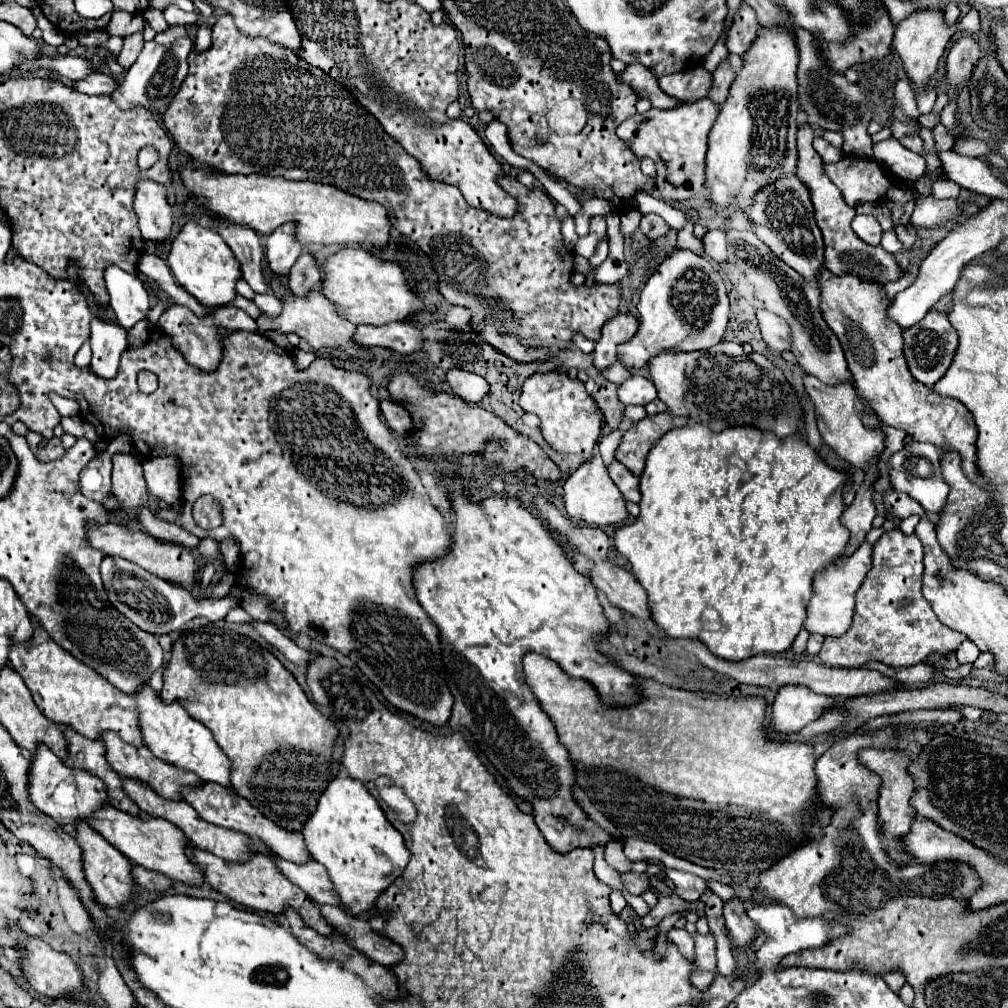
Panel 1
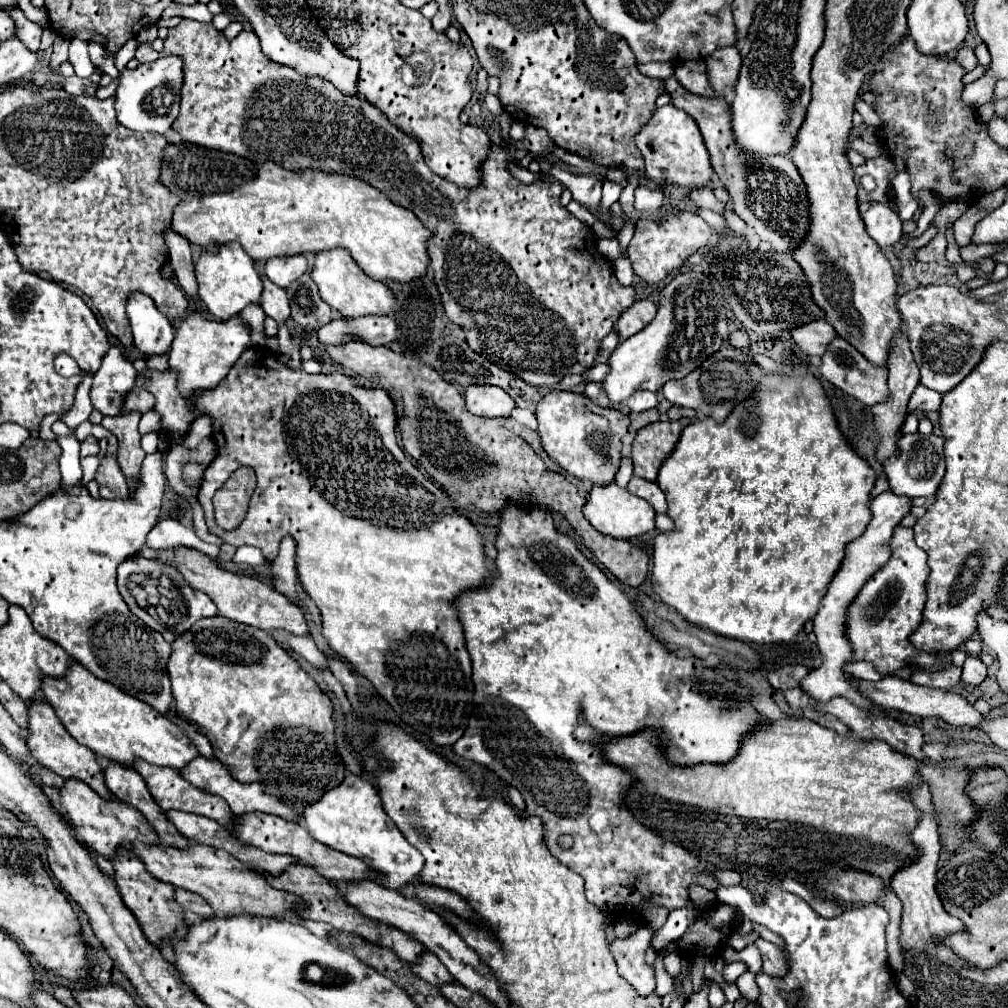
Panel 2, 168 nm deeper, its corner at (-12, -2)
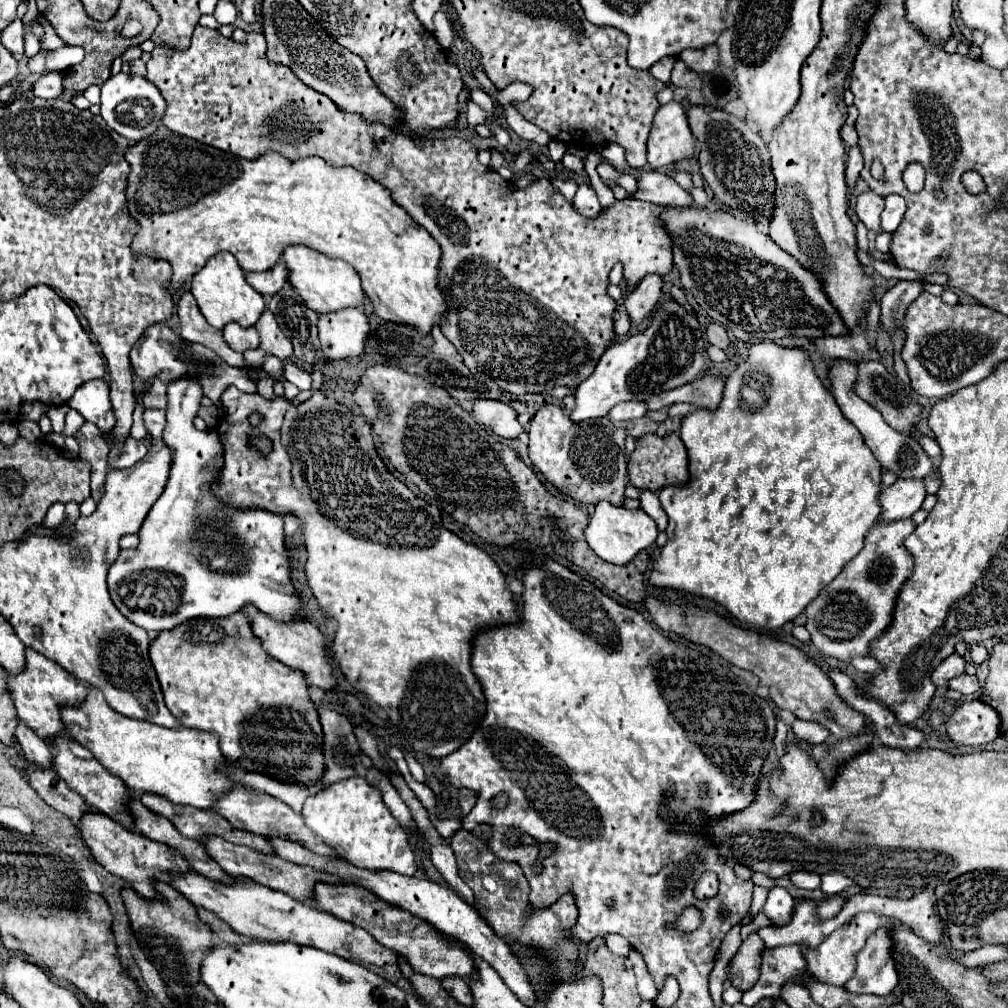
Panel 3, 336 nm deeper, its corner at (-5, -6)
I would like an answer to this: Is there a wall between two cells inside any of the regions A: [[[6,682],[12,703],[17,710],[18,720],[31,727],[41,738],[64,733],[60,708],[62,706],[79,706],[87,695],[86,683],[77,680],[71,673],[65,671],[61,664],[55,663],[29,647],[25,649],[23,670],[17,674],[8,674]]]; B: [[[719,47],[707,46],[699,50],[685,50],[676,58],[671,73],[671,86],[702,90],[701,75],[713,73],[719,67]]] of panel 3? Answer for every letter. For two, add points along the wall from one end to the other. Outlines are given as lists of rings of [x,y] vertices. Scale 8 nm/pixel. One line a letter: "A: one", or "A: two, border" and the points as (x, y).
A: one
B: two, border (677, 58), (680, 58), (700, 76)

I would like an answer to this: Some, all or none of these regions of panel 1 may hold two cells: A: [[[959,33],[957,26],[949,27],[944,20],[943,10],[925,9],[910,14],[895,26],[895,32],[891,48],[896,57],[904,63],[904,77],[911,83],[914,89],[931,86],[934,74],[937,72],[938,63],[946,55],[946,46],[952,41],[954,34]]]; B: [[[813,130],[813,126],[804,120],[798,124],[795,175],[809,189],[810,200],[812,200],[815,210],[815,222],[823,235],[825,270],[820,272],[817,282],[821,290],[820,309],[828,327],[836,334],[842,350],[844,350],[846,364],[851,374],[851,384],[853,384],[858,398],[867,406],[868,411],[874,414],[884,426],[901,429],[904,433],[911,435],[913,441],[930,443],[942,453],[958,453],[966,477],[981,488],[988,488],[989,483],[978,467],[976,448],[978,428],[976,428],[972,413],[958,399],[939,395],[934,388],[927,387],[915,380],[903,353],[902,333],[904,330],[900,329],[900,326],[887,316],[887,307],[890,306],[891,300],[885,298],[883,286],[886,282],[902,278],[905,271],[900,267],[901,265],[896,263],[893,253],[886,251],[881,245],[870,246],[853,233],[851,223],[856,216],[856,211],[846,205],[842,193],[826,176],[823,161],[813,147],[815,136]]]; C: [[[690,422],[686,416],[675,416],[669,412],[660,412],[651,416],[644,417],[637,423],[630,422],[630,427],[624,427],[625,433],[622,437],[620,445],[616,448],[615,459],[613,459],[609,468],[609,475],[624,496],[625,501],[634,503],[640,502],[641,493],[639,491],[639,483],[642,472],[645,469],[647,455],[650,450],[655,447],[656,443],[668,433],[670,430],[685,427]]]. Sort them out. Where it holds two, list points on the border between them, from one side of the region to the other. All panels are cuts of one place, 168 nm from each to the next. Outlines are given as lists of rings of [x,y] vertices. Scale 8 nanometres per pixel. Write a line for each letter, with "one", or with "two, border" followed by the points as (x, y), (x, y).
A: one
B: two, border (825, 270), (827, 269), (838, 275), (853, 274), (882, 287)
C: two, border (615, 459), (627, 467), (638, 476)

